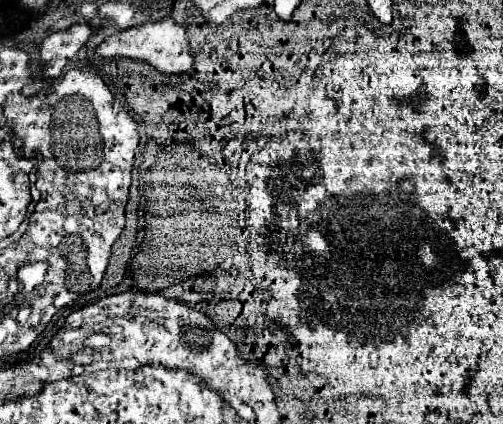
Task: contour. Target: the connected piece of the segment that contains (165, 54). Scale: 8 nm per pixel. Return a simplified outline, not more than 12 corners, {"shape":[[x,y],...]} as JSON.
{"shape":[[170,17],[117,32],[96,52],[192,69],[186,31]]}

